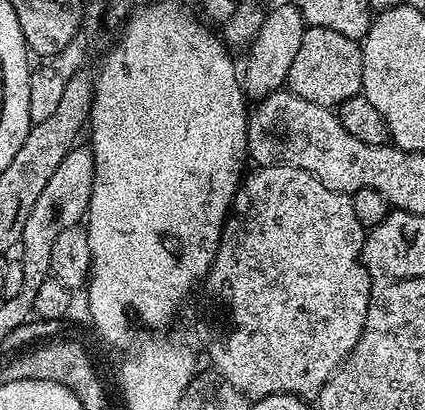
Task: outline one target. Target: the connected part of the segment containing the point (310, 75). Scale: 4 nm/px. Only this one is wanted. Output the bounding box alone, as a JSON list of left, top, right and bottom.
[287,26,363,108]

